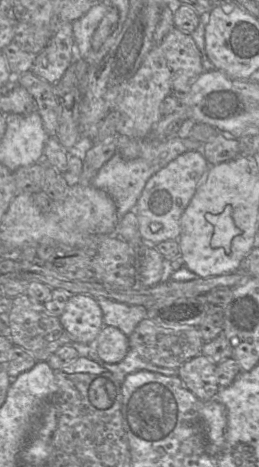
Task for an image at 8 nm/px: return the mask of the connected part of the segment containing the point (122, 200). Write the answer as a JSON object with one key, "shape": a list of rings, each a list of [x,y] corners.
{"shape":[[[173,138],[164,142],[150,141],[145,151],[136,159],[125,160],[118,152],[100,169],[92,185],[109,194],[116,203],[118,217],[121,220],[129,211],[136,210],[138,201],[149,179],[178,156],[202,150],[203,144],[189,138]]]}

